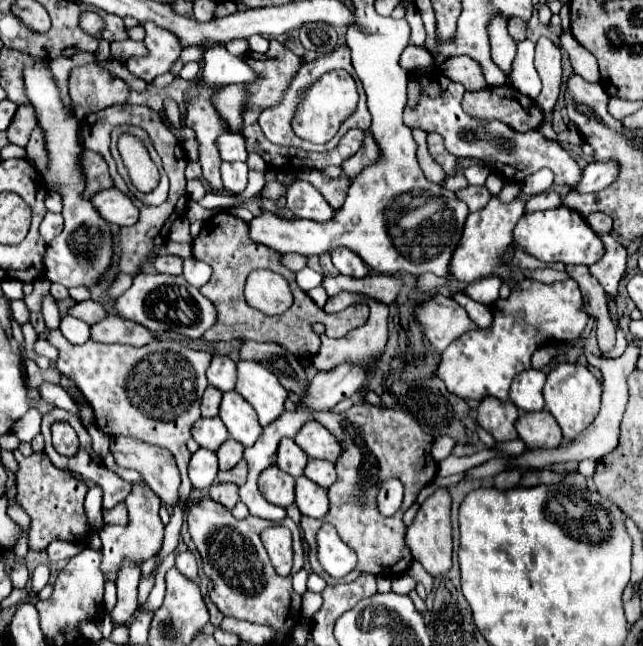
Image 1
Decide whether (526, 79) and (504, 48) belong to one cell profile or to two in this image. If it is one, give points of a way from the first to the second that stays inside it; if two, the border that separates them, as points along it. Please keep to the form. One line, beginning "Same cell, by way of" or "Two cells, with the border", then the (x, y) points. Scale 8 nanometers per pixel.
Two cells, with the border (508, 75), (511, 72), (511, 65), (513, 64), (516, 55), (515, 41)

